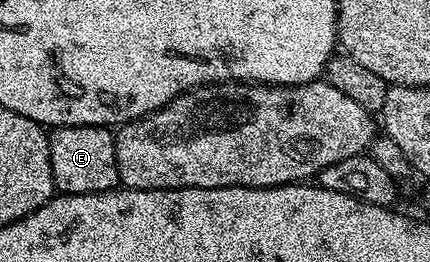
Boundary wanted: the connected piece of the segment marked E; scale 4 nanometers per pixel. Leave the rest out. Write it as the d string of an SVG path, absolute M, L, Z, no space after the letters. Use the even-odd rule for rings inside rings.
M64 126L48 137L50 170L54 174L56 192L65 196L111 192L120 184L116 161L116 137L108 126Z

